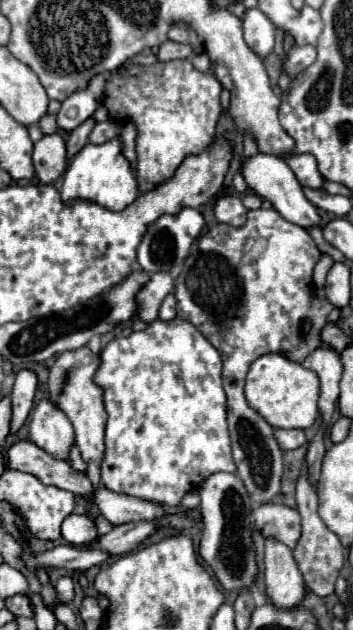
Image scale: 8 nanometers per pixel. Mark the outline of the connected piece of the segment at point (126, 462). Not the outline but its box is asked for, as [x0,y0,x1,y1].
[95,317,235,505]

